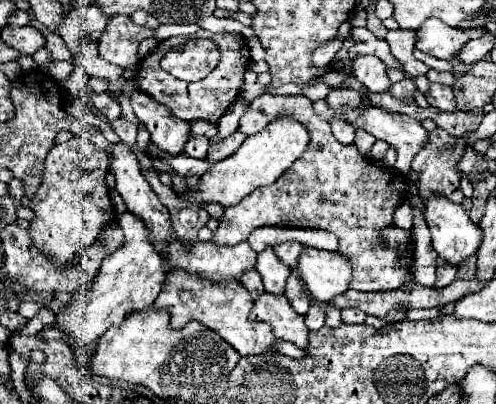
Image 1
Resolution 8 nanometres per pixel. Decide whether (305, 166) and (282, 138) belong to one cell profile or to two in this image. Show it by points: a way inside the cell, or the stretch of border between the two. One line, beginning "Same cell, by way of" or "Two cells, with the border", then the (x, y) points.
Two cells, with the border (285, 172), (297, 158), (300, 158), (300, 155), (305, 152), (306, 147), (309, 147), (309, 140)

